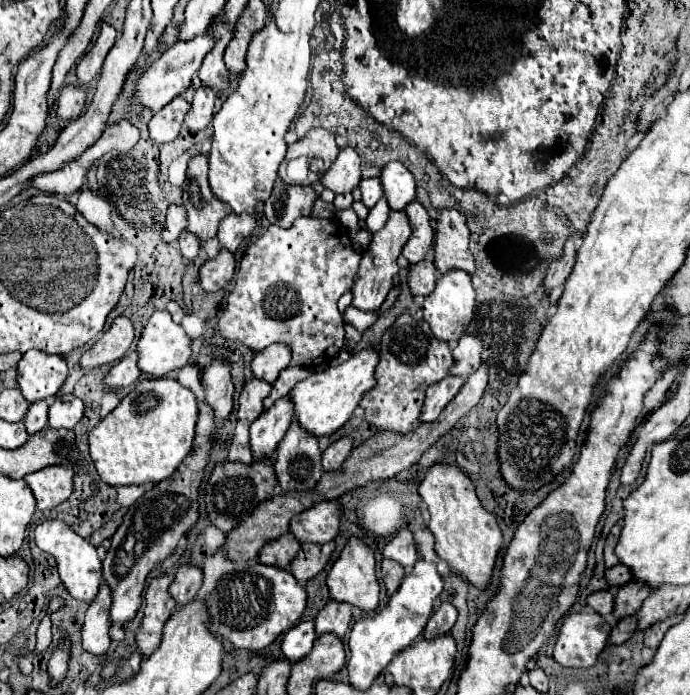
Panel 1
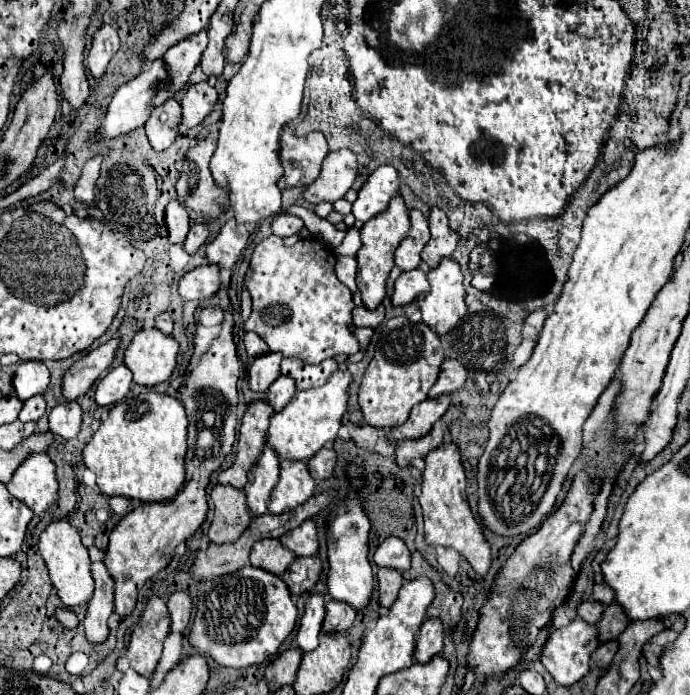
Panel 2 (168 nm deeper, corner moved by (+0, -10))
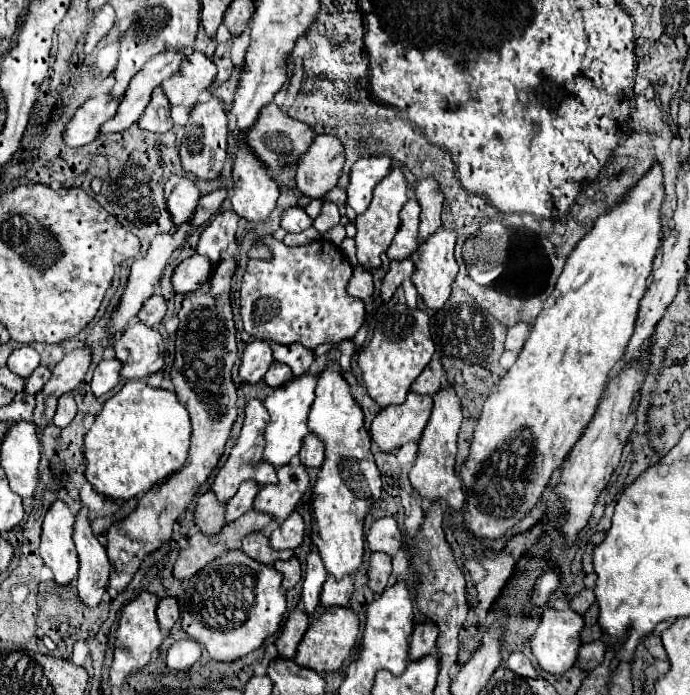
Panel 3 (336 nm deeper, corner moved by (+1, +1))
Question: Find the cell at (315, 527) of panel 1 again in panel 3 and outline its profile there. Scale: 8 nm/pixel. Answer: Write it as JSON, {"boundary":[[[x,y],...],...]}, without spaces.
{"boundary":[[[292,512],[284,522],[282,528],[278,526],[272,534],[270,534],[270,546],[272,550],[294,550],[302,544],[304,540],[304,522],[302,516],[298,512]]]}

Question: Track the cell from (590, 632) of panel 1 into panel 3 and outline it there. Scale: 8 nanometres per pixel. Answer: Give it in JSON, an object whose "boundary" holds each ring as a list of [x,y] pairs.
{"boundary":[[[546,608],[542,612],[540,624],[538,624],[536,632],[530,636],[530,648],[532,648],[532,654],[536,656],[536,660],[544,672],[562,674],[576,664],[582,628],[584,628],[584,618],[580,614],[576,614],[572,608],[566,608],[566,610]]]}

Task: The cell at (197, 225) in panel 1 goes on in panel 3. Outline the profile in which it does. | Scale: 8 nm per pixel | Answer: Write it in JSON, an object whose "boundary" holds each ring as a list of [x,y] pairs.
{"boundary":[[[212,96],[206,102],[196,102],[190,110],[188,122],[184,126],[184,138],[180,144],[180,158],[184,172],[192,178],[216,180],[222,172],[226,158],[226,138],[228,138],[228,118],[224,110],[224,102]]]}

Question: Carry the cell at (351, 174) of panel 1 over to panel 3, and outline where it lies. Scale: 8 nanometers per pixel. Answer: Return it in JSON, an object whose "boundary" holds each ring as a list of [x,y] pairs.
{"boundary":[[[322,134],[312,140],[306,156],[300,156],[296,170],[298,190],[308,198],[320,198],[332,190],[342,174],[344,148],[336,136]]]}

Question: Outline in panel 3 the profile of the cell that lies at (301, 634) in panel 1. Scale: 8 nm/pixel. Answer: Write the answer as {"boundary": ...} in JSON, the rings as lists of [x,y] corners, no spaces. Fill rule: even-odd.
{"boundary":[[[330,362],[318,374],[316,400],[310,410],[308,430],[324,442],[324,464],[320,466],[316,484],[312,488],[312,524],[318,528],[318,536],[312,536],[312,550],[306,556],[306,574],[302,584],[302,606],[308,614],[320,604],[322,584],[332,574],[336,580],[354,574],[362,566],[364,556],[364,516],[372,502],[380,498],[380,472],[370,452],[372,440],[364,428],[364,412],[350,394],[350,386],[342,376],[340,364]],[[320,550],[320,554],[318,554]],[[322,556],[322,560],[320,560]],[[324,562],[324,564],[322,564]],[[326,566],[326,568],[324,568]],[[328,570],[328,572],[326,572]]]}

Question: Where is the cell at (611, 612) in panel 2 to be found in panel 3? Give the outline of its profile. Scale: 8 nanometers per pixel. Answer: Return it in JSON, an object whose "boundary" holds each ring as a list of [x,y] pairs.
{"boundary":[[[592,604],[592,608],[588,608],[588,612],[584,614],[584,632],[582,632],[582,642],[594,642],[594,640],[602,640],[596,604]]]}

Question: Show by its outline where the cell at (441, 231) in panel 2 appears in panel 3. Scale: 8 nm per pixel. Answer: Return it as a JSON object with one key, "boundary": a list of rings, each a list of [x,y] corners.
{"boundary":[[[422,178],[414,184],[414,196],[422,206],[420,212],[420,238],[426,240],[436,228],[440,228],[440,212],[444,204],[444,194],[434,178]]]}

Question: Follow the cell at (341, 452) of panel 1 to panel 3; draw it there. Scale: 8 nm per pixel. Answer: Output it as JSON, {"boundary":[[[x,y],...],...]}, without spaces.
{"boundary":[[[308,434],[304,438],[304,444],[298,452],[300,456],[300,462],[304,466],[312,466],[312,468],[320,468],[322,462],[324,462],[324,444],[320,440],[316,440],[314,434]]]}

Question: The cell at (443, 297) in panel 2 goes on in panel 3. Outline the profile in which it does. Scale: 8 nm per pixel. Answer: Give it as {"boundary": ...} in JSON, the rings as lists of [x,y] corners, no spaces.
{"boundary":[[[442,226],[440,230],[436,230],[432,236],[428,236],[428,240],[424,240],[416,252],[412,252],[412,262],[414,262],[414,272],[412,272],[412,284],[416,286],[420,298],[424,300],[424,304],[428,308],[442,308],[442,304],[448,300],[450,296],[450,286],[458,274],[458,264],[454,260],[454,244],[456,244],[456,232]]]}

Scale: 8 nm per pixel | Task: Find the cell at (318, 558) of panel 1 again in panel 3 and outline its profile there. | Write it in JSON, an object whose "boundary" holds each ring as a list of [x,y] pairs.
{"boundary":[[[292,556],[290,560],[276,560],[276,564],[274,564],[274,568],[276,570],[280,570],[280,574],[284,576],[284,580],[282,580],[282,588],[294,588],[296,584],[298,584],[298,580],[302,578],[302,570],[300,570],[300,562],[298,562],[298,558],[296,556]]]}

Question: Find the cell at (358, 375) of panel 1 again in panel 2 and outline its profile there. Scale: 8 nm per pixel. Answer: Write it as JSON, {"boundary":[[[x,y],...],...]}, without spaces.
{"boundary":[[[337,371],[323,387],[313,387],[305,391],[297,391],[289,405],[271,417],[267,443],[277,451],[281,459],[305,461],[311,459],[321,447],[333,443],[337,439],[337,431],[341,427],[343,415],[347,413],[349,401],[349,385],[353,377],[349,371]]]}

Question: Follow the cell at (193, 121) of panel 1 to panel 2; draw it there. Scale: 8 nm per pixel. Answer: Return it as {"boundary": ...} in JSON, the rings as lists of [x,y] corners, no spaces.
{"boundary":[[[207,81],[191,85],[187,89],[187,95],[183,99],[183,125],[185,127],[197,127],[203,123],[203,119],[213,111],[217,103],[217,91]]]}

